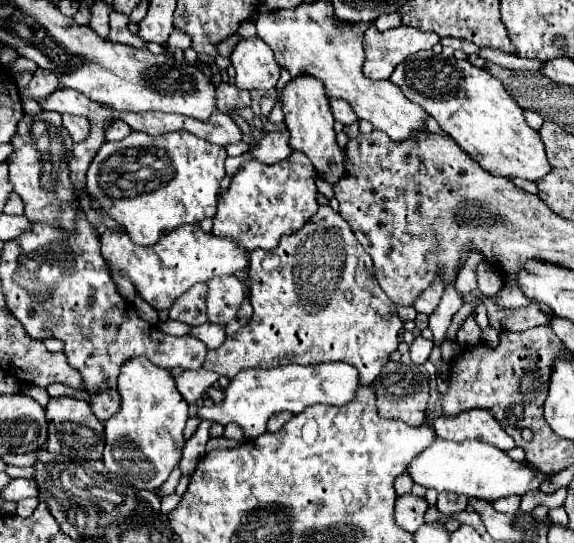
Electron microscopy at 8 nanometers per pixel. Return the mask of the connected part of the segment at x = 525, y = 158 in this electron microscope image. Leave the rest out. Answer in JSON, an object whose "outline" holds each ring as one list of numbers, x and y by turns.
{"outline":[[421,50,397,64,391,82,401,88,407,100,425,108,487,172,503,178,519,176,535,182,551,170,539,132,529,128,523,120,523,108,507,94,495,76,473,66,469,60,445,60,435,50]]}

